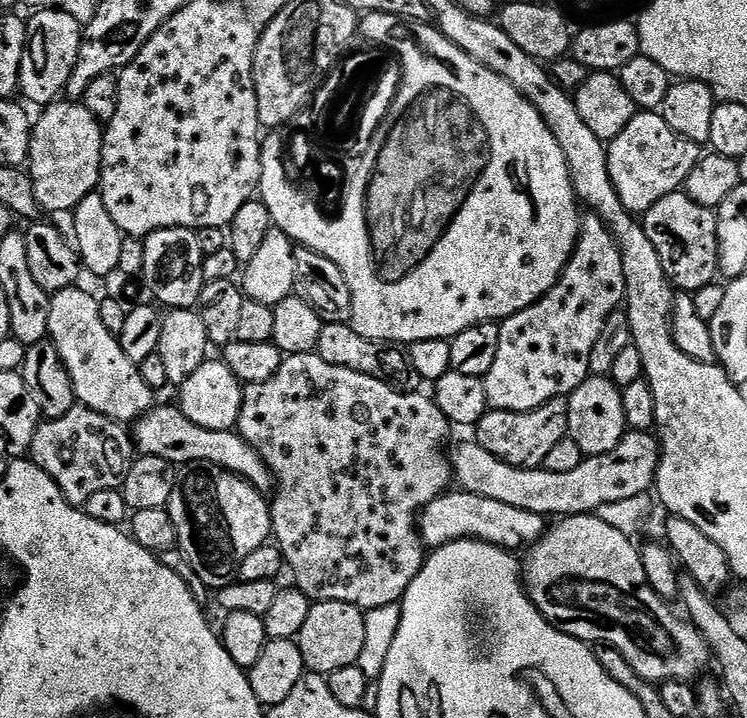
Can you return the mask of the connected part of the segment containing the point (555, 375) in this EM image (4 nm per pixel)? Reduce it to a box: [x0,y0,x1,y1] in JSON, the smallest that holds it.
[482,215,627,412]

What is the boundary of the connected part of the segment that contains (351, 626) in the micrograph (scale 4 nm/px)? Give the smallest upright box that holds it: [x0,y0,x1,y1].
[295,600,366,678]

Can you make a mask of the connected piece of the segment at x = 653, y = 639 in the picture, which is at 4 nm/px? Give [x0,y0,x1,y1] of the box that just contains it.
[522,514,710,681]

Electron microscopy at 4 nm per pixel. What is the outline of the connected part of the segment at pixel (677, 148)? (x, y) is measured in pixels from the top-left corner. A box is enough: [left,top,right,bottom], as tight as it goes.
[607,110,702,214]

